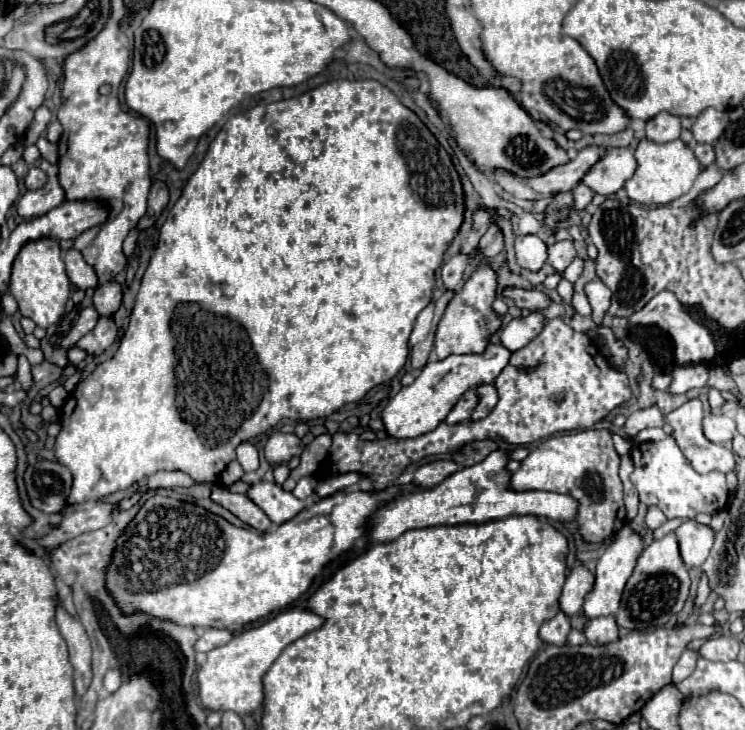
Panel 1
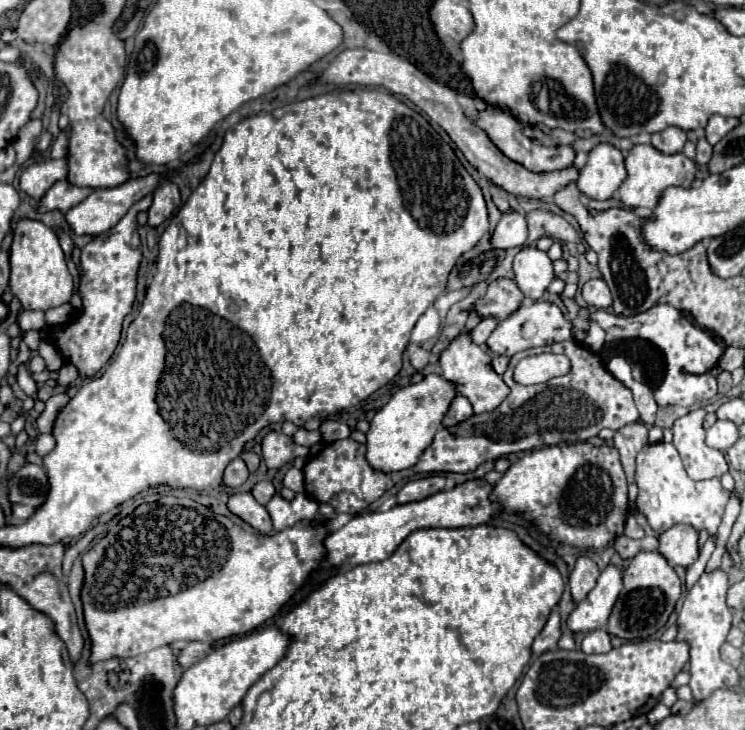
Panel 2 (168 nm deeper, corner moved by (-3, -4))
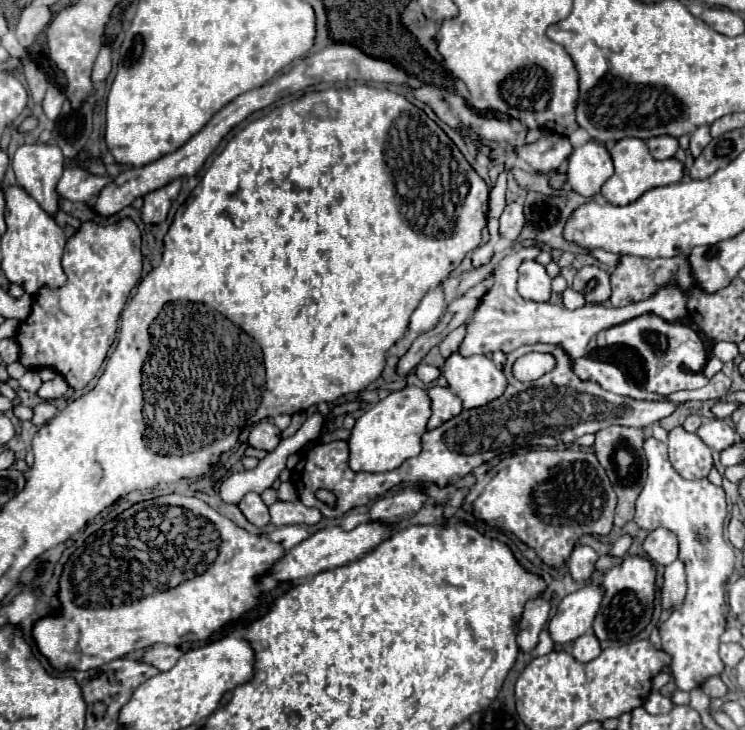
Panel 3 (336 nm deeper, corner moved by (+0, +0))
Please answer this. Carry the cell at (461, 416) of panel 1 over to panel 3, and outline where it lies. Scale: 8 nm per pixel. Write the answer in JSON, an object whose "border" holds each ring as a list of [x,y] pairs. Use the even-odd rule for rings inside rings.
{"border":[[[436,385],[436,387],[428,389],[428,397],[430,397],[430,403],[432,403],[432,415],[430,415],[430,421],[428,421],[428,429],[440,427],[444,421],[456,417],[462,411],[460,399],[448,387]]]}

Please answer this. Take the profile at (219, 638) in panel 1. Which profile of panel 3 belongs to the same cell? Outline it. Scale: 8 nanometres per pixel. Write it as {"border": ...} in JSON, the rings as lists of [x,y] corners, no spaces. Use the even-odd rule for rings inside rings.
{"border":[[[154,645],[154,647],[150,647],[142,655],[140,661],[150,663],[158,671],[168,671],[168,669],[172,669],[172,665],[178,661],[180,655],[182,655],[182,651],[178,647],[172,647],[172,645]]]}

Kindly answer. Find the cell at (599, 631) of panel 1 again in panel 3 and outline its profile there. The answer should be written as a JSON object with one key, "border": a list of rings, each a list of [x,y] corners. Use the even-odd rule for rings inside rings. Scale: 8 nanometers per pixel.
{"border":[[[584,633],[582,637],[578,637],[574,641],[574,647],[572,647],[572,657],[580,663],[588,663],[592,659],[596,659],[600,655],[600,643],[598,639],[594,637],[594,633]]]}

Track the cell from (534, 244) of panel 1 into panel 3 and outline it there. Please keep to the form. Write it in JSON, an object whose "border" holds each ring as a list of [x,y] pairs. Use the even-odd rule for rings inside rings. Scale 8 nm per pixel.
{"border":[[[524,261],[520,265],[520,279],[518,279],[518,293],[524,299],[536,301],[536,303],[546,303],[552,295],[550,289],[550,275],[546,273],[544,265],[536,261]]]}

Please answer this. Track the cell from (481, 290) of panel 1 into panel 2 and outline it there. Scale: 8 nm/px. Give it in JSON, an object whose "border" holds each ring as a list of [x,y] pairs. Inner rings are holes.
{"border":[[[471,333],[457,335],[449,343],[449,347],[441,353],[439,363],[441,363],[441,369],[443,369],[443,377],[453,381],[453,383],[457,383],[459,393],[465,395],[471,401],[473,411],[477,415],[497,409],[501,405],[501,401],[507,397],[507,393],[509,393],[509,387],[505,385],[505,381],[491,367],[491,355],[487,353],[485,347],[473,343]]]}

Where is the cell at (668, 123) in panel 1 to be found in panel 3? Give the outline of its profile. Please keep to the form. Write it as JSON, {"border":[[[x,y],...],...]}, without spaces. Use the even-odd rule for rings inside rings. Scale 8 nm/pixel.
{"border":[[[662,135],[662,137],[652,137],[646,141],[652,157],[656,161],[664,161],[664,159],[670,159],[674,157],[676,149],[678,149],[678,139],[674,137],[668,137],[668,135]]]}

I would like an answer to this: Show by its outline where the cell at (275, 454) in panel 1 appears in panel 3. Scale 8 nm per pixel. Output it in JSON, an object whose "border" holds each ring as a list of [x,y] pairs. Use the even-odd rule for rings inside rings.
{"border":[[[268,421],[256,423],[248,435],[248,445],[254,449],[274,451],[278,443],[280,443],[280,429]]]}

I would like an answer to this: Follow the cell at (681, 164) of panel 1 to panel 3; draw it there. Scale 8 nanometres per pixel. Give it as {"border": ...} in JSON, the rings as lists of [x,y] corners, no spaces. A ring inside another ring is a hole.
{"border":[[[634,137],[622,139],[610,149],[610,155],[614,161],[614,175],[602,185],[600,195],[612,205],[628,205],[628,203],[636,201],[648,189],[654,189],[660,185],[672,185],[682,179],[684,165],[680,161],[676,161],[674,157],[666,159],[666,161],[652,159],[652,155],[648,153],[648,147],[642,139],[634,139]]]}

